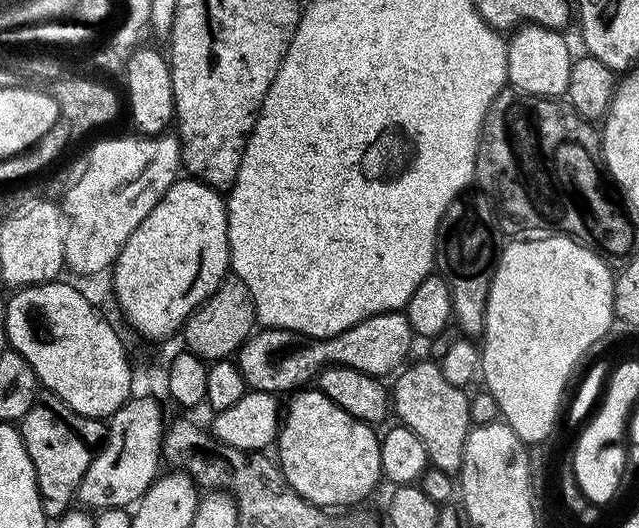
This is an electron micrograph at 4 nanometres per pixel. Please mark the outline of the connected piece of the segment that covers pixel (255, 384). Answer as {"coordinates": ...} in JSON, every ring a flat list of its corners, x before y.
{"coordinates":[[403,311,375,314,345,332,324,339,305,340,292,330,263,327,243,343,237,351,236,363,249,389,283,394,309,385,327,365,350,367,372,377,384,378,405,363,404,358,415,338,408,315]]}

